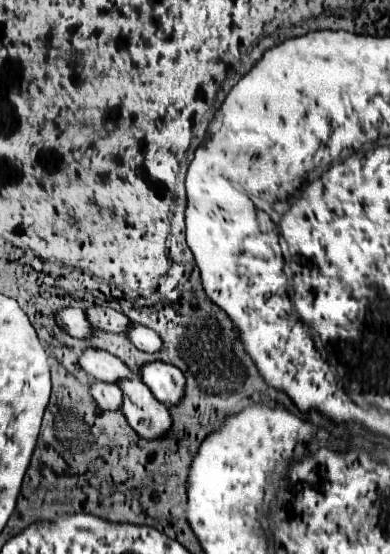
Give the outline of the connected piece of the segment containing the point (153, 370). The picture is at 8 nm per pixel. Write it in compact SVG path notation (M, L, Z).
M161 360L145 362L141 366L141 378L153 390L153 396L167 406L183 398L185 378L183 378L183 372L173 364L167 364Z

